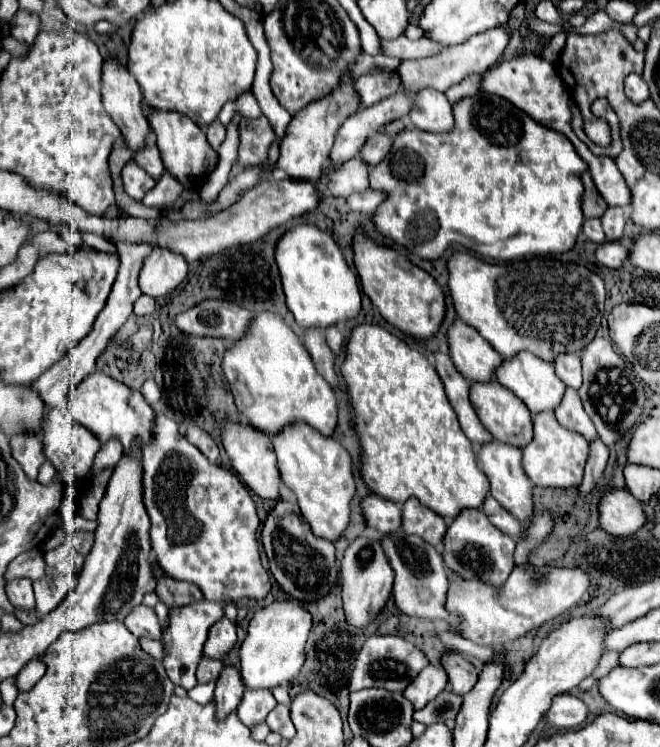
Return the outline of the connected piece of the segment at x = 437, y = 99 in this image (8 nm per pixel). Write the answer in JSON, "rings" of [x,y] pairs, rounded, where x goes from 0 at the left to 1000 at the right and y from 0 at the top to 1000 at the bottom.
{"rings":[[[639,119],[627,127],[627,141],[618,151],[621,165],[648,178],[676,178],[688,167],[685,141],[676,127],[661,119]]]}

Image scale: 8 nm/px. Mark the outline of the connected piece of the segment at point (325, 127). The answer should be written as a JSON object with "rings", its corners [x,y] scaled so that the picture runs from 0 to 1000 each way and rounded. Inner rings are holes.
{"rings":[[[524,98],[518,100],[515,114],[503,127],[470,138],[452,154],[442,157],[442,162],[433,170],[433,181],[424,191],[424,213],[415,221],[412,240],[464,240],[470,245],[482,245],[482,240],[488,237],[488,221],[497,218],[497,207],[506,194],[506,181],[512,170],[521,165],[524,157],[539,151],[539,146],[542,130],[536,127],[536,111],[530,106],[530,98]]]}

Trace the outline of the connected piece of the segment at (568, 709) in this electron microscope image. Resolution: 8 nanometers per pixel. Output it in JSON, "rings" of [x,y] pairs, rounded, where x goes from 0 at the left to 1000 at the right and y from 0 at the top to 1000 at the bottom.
{"rings":[[[864,928],[842,930],[836,936],[833,949],[827,952],[827,968],[833,973],[839,973],[842,979],[876,976],[879,971],[888,968],[888,960],[891,960],[888,944],[876,933],[864,930]]]}

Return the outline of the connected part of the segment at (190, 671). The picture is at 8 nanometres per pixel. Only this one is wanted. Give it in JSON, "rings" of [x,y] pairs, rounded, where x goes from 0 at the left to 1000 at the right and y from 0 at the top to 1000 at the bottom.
{"rings":[[[306,802],[300,807],[288,807],[288,810],[258,815],[255,839],[245,842],[245,863],[248,863],[248,893],[252,893],[252,901],[258,904],[264,917],[273,917],[285,925],[300,914],[297,912],[297,893],[300,893],[303,877],[306,877],[306,866],[312,861],[318,837],[339,826],[336,813],[339,813],[336,805],[318,807],[318,805]]]}

